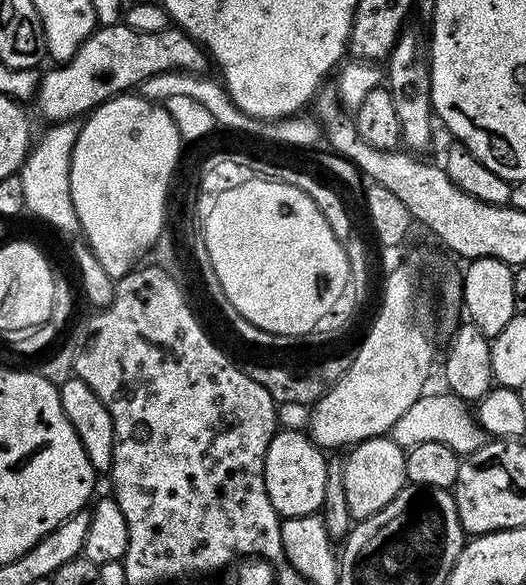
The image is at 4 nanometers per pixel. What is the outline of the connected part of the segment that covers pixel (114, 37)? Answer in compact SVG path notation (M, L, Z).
M119 21L108 26L97 26L86 41L70 57L67 63L53 66L53 71L43 72L39 80L39 90L34 96L34 103L40 106L40 111L48 121L72 121L75 115L84 117L93 109L100 106L107 99L114 98L115 95L123 95L136 89L140 83L147 78L154 77L164 71L180 71L191 73L207 72L210 67L210 56L195 39L179 29L165 29L159 33L155 31L136 31L127 23Z

